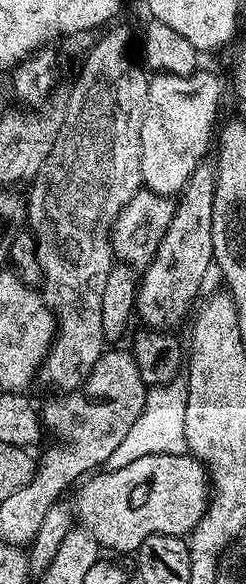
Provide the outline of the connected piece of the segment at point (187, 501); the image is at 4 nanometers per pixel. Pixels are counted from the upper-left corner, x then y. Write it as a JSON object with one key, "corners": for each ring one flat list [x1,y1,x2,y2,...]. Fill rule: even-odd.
{"corners":[[157,451,153,455,139,457,128,465,121,465,110,471,96,472,88,476,78,489,79,494,74,495,73,501,77,506,77,517,82,528,88,529,99,540,104,550,116,549,117,552,127,555,134,554,139,545,145,543,145,539,149,539,149,535,154,533,168,533,174,537,190,534,206,511,209,500,207,467,202,461,187,453]]}

